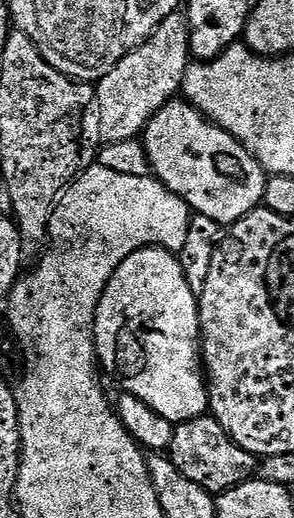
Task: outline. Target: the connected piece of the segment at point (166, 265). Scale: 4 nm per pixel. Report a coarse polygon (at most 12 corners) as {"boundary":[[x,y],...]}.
{"boundary":[[176,253],[117,266],[95,355],[174,425],[208,411],[199,302]]}

